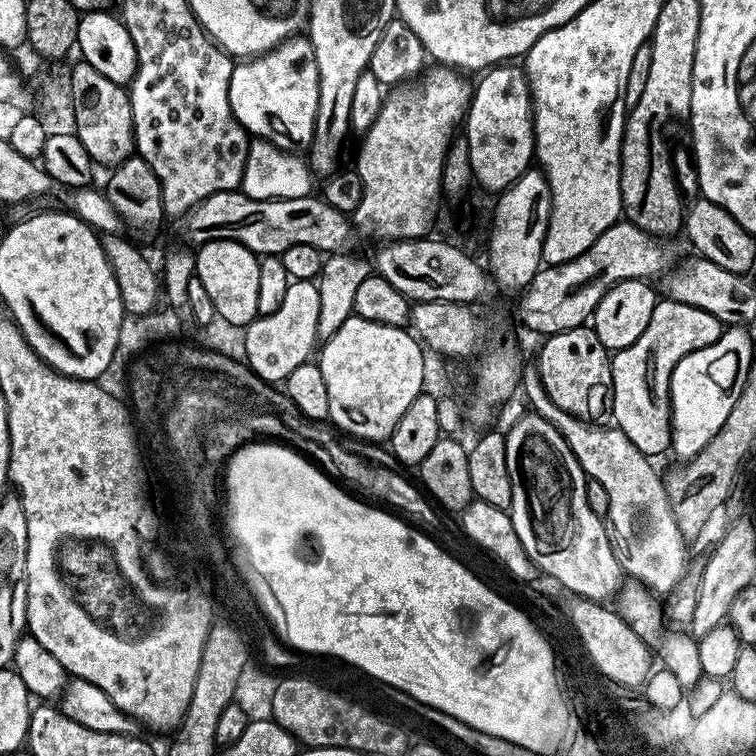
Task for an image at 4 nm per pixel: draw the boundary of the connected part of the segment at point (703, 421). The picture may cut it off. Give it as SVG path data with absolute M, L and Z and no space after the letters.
M744 326L725 327L718 342L710 342L710 346L686 354L674 366L668 402L672 411L670 452L677 456L677 461L697 456L722 428L722 422L730 418L730 410L734 410L734 402L738 402L738 394L742 394L748 370L754 363L752 336L748 330Z

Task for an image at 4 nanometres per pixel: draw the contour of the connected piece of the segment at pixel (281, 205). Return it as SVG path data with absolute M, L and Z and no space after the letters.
M242 191L219 192L210 194L202 202L198 202L187 214L179 221L180 228L184 231L184 236L189 245L199 246L211 240L233 240L242 246L246 246L251 252L256 253L257 257L280 256L290 246L314 246L319 252L325 254L336 254L348 244L348 235L353 235L354 228L350 223L349 217L345 213L334 210L319 195L303 196L302 198L250 198Z

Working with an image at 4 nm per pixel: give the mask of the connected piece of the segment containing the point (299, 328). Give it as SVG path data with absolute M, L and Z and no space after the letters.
M292 280L285 296L282 297L282 303L278 305L278 310L265 316L257 315L256 319L250 321L248 327L243 329L242 336L244 336L243 359L251 368L252 373L261 376L263 380L283 382L298 366L309 363L318 348L318 286L316 280Z

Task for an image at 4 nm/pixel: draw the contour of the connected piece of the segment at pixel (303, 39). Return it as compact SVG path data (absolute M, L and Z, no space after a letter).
M297 34L283 40L277 48L272 48L268 52L263 52L260 56L253 56L237 63L230 74L230 110L234 110L234 118L238 118L240 125L248 132L249 137L257 140L265 140L279 148L289 150L304 150L312 142L314 134L314 122L318 118L318 61L314 59L314 46L308 40L307 35Z

